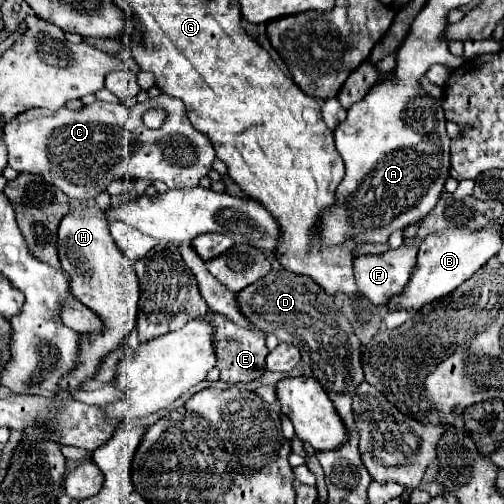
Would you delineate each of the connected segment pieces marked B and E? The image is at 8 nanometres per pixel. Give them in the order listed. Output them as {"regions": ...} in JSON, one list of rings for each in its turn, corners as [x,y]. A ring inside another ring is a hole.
{"regions":[[[[448,228],[434,234],[428,234],[418,246],[416,266],[404,290],[390,298],[388,310],[420,310],[424,304],[440,300],[454,292],[464,280],[478,272],[500,248],[500,230],[466,230],[466,228]]],[[[210,312],[206,316],[206,322],[210,322],[214,328],[212,342],[214,342],[214,350],[216,350],[216,368],[220,370],[220,382],[248,384],[248,382],[258,380],[266,372],[266,356],[270,350],[264,344],[264,334],[242,328],[232,320],[228,322],[228,318],[224,318],[224,314],[216,314],[216,312]]]]}

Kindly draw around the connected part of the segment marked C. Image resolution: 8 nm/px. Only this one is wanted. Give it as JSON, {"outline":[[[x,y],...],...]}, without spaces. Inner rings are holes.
{"outline":[[[164,94],[156,100],[138,102],[132,108],[100,100],[74,112],[66,106],[56,112],[30,108],[4,124],[2,132],[10,168],[20,174],[38,174],[58,186],[70,200],[78,202],[90,202],[118,178],[162,180],[170,190],[194,188],[200,178],[208,176],[216,158],[208,136],[200,134],[188,122],[184,102]],[[154,106],[168,112],[162,130],[150,130],[142,124],[142,114]]]}

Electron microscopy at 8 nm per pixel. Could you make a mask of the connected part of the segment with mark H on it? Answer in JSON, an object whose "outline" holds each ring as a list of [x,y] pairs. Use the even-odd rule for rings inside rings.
{"outline":[[[78,204],[72,206],[62,218],[58,228],[58,258],[72,280],[72,296],[84,306],[96,310],[100,318],[108,322],[108,330],[104,330],[104,334],[84,336],[84,362],[80,362],[80,370],[76,370],[68,382],[62,382],[62,390],[72,390],[90,378],[96,372],[100,360],[108,352],[116,350],[124,342],[126,334],[136,326],[140,292],[136,272],[128,258],[116,250],[116,242],[112,242],[108,232],[108,220],[98,206]]]}

